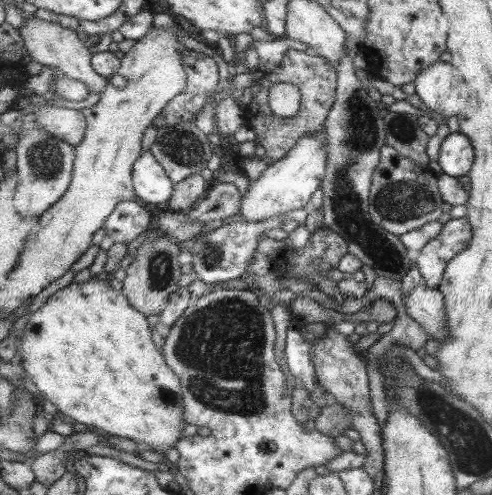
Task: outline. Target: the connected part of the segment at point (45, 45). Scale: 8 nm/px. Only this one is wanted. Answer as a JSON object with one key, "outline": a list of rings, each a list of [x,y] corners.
{"outline":[[[24,17],[24,25],[18,31],[22,40],[25,40],[24,48],[29,52],[31,60],[35,60],[41,66],[55,68],[70,77],[72,80],[80,80],[88,85],[90,94],[100,95],[106,86],[108,79],[94,72],[92,67],[92,53],[82,41],[76,37],[76,30],[63,28],[59,23],[45,21],[34,17]]]}

